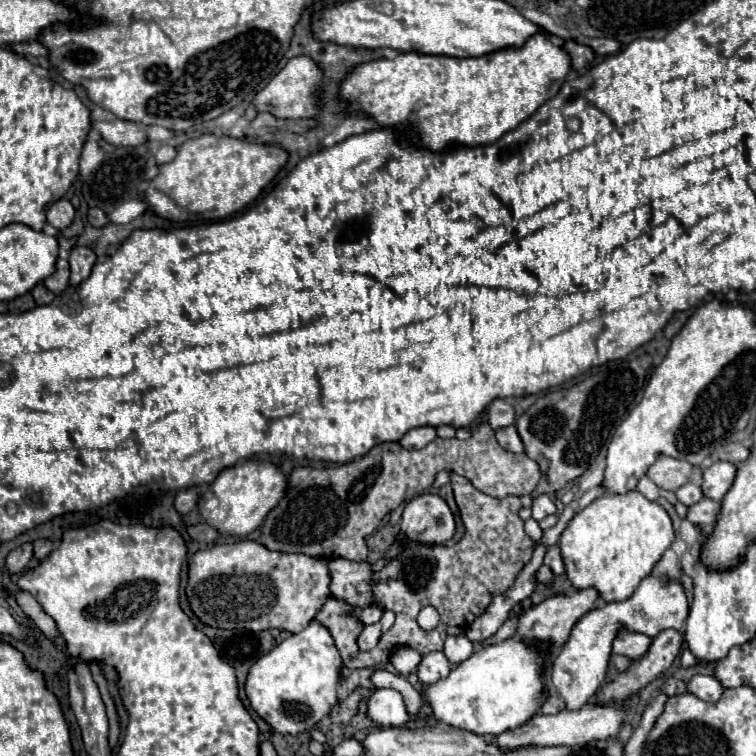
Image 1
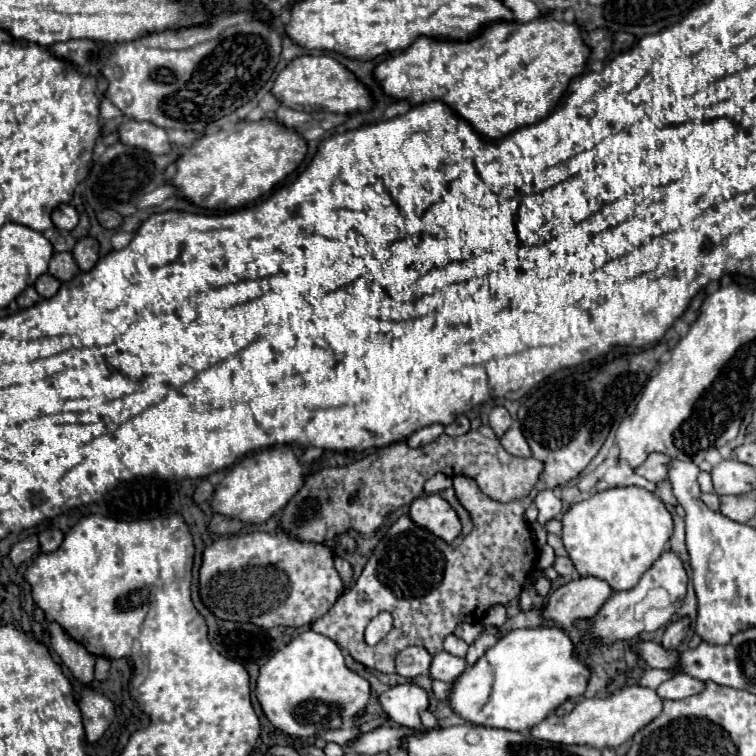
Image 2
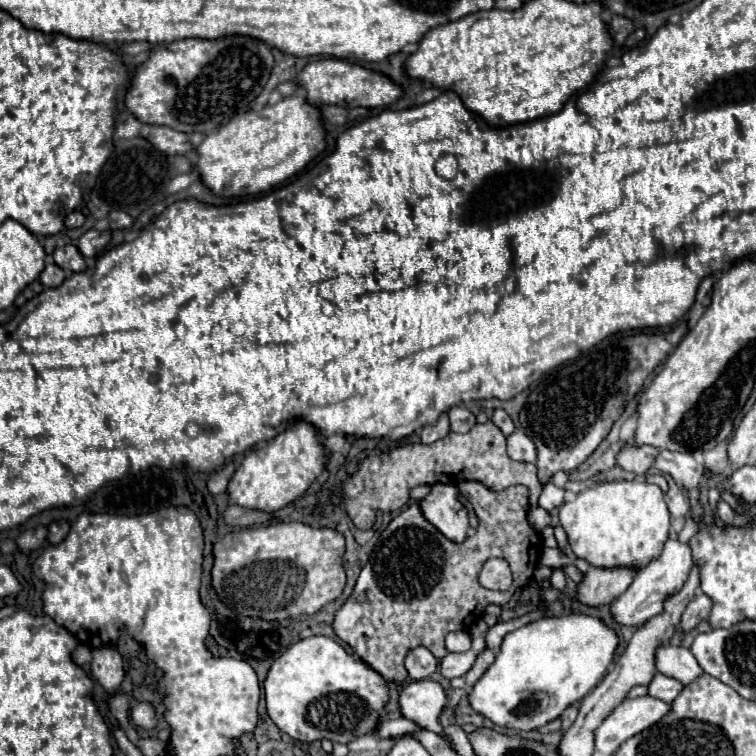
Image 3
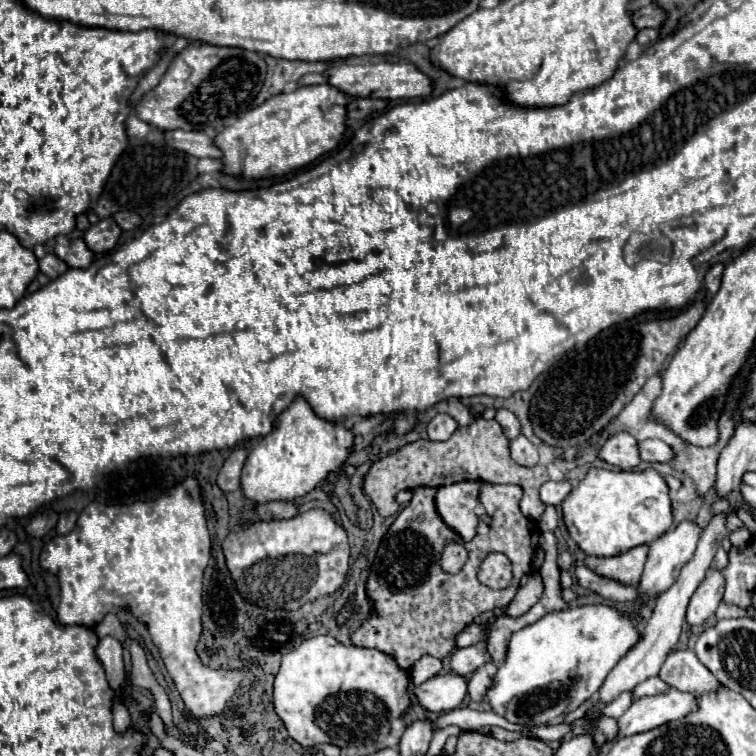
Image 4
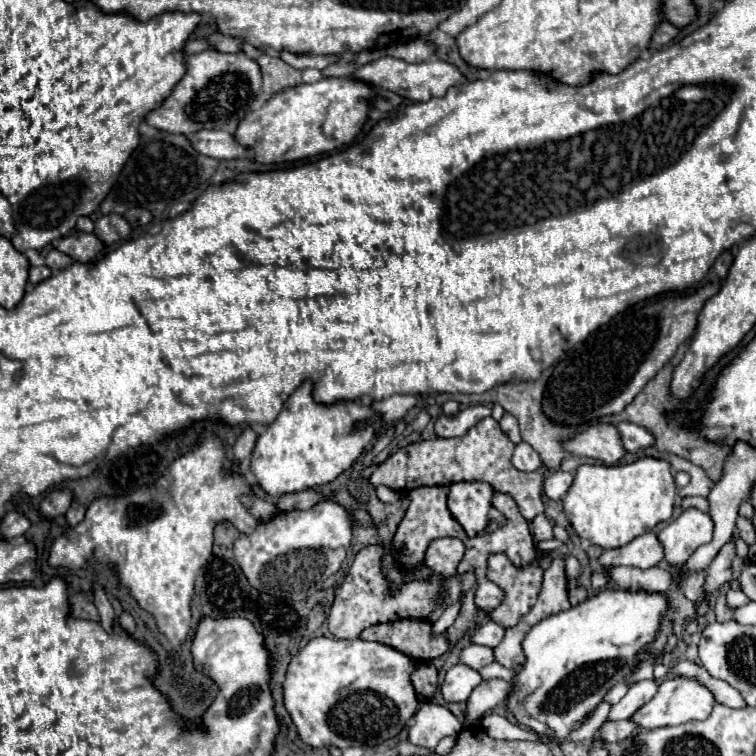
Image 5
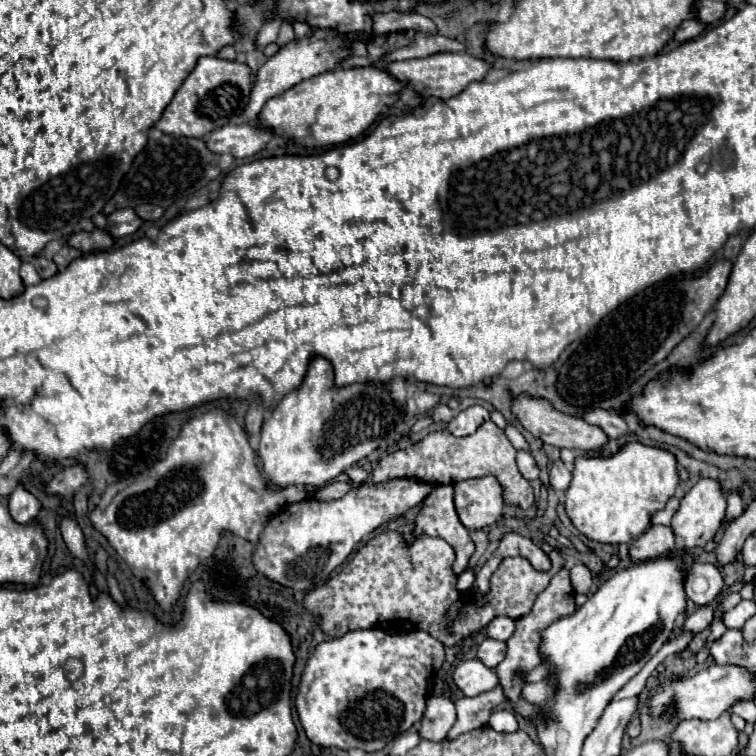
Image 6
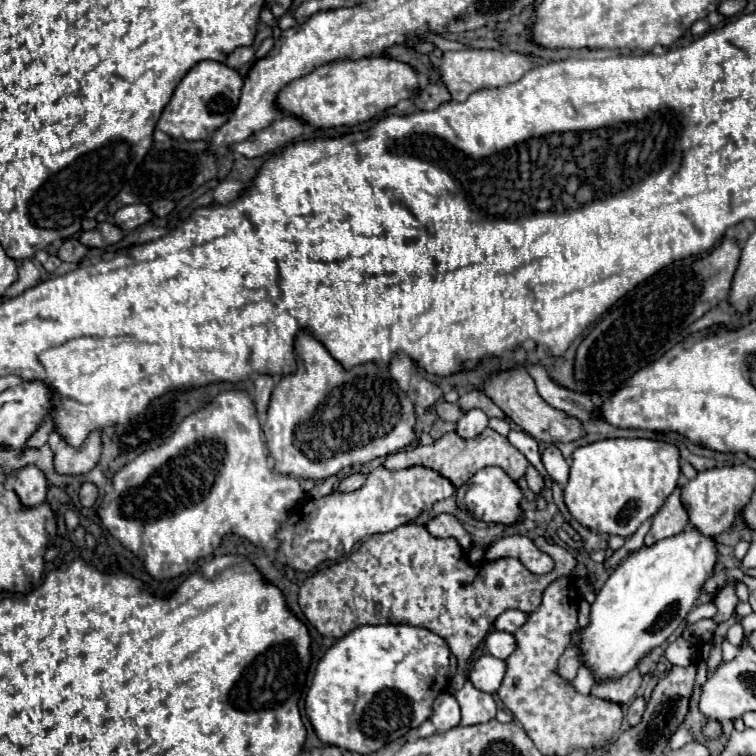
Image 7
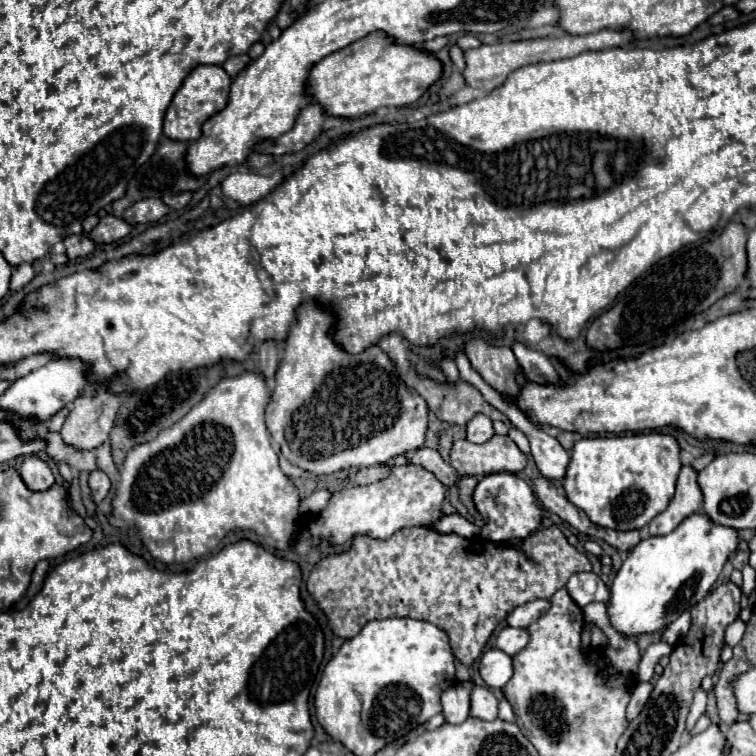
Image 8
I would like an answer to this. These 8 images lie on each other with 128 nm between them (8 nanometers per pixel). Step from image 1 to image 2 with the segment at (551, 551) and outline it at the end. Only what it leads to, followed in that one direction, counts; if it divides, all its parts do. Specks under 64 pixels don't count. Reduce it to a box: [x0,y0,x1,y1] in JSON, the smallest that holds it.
[554,556,574,576]

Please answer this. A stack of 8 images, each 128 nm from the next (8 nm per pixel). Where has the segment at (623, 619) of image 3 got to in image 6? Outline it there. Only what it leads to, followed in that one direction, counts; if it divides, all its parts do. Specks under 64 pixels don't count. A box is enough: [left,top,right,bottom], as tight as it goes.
[670,478,726,550]

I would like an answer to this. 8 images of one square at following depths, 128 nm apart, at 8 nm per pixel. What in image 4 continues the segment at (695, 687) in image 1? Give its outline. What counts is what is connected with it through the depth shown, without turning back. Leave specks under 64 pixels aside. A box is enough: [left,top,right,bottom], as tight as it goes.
[632,676,670,700]

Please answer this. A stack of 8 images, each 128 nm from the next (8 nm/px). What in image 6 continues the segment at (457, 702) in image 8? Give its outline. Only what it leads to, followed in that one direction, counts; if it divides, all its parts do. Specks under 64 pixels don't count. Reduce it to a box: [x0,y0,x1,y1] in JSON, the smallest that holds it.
[418,696,456,742]

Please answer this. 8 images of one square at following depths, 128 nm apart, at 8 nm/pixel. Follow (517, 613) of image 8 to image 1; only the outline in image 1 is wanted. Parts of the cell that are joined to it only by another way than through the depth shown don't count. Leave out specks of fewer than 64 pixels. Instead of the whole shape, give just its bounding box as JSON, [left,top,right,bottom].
[442,634,474,664]

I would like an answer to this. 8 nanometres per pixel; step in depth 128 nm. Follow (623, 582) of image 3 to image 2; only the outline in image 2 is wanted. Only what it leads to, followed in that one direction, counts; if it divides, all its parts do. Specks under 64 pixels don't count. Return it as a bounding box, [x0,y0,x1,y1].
[540,576,614,632]

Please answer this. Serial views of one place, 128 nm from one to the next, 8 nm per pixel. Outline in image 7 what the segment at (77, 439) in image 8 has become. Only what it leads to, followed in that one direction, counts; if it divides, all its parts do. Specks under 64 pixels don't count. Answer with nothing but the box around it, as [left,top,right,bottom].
[54,434,100,476]

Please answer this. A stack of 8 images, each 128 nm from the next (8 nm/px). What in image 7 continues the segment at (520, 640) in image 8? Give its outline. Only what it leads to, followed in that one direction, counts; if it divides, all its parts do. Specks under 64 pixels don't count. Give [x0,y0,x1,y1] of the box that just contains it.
[484,630,516,660]

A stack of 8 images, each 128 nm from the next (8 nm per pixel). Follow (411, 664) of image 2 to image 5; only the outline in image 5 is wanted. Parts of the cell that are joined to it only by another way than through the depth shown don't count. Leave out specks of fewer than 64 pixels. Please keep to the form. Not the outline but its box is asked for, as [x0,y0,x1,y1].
[410,662,438,700]

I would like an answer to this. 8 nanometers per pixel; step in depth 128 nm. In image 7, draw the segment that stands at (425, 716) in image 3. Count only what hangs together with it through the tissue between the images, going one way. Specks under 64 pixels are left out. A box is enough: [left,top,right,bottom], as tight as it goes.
[468,654,504,694]

